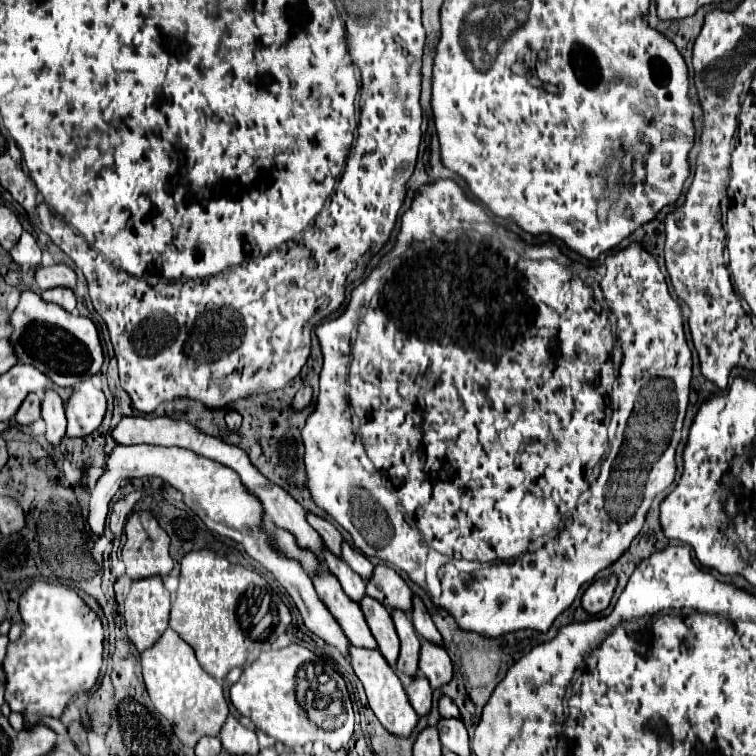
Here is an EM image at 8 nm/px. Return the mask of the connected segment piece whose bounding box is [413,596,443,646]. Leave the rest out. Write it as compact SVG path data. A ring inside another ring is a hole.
M413 596L413 626L423 640L437 644L437 646L443 646L443 638L441 638L439 630L435 628L433 620L431 620L431 616L429 616L429 612L419 596Z

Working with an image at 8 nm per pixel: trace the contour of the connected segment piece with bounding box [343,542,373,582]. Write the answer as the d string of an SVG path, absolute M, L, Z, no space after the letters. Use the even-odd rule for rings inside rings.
M343 542L343 560L367 582L373 576L373 564L367 560L367 556L363 556L359 550L355 550L353 546L349 546L347 542Z

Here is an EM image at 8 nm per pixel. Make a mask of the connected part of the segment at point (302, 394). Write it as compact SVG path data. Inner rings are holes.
M303 386L303 388L295 394L291 408L293 408L293 410L303 410L305 406L311 404L311 396L313 396L313 390L311 390L309 386Z

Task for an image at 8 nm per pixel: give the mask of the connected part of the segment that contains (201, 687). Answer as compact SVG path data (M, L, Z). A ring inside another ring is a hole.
M171 628L141 654L143 680L153 706L171 722L175 736L189 748L195 748L203 736L219 736L229 714L223 688L197 662L193 648Z

